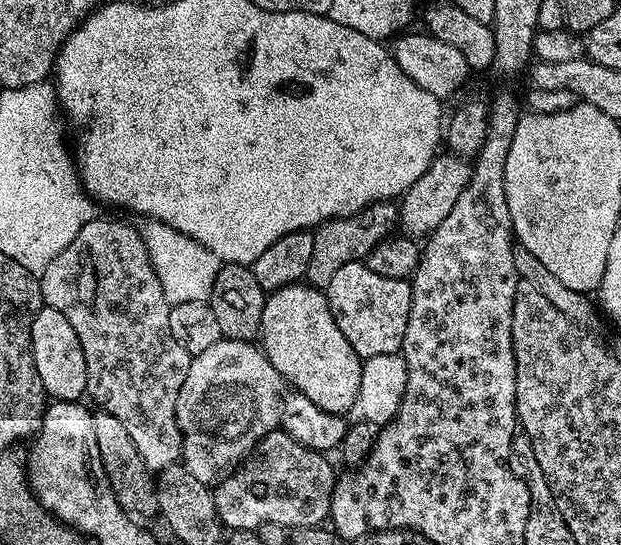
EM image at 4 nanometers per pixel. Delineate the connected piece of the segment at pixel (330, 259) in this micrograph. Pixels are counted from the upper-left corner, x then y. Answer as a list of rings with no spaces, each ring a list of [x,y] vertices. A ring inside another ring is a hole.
[[[394,201],[375,202],[366,206],[358,214],[351,214],[347,218],[332,218],[313,230],[313,257],[309,259],[306,281],[316,288],[326,288],[329,280],[337,276],[340,268],[350,262],[363,262],[369,252],[384,238],[390,238],[399,226],[399,207]]]

